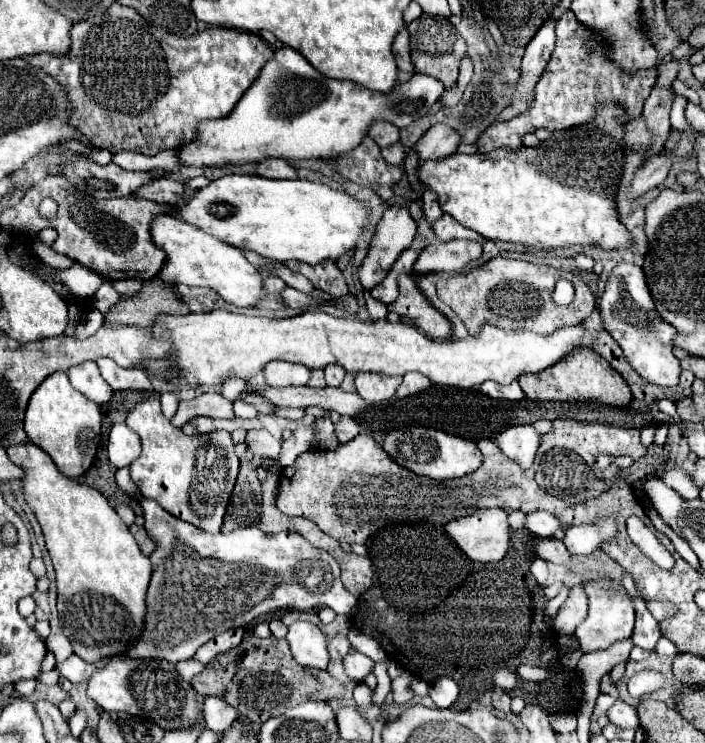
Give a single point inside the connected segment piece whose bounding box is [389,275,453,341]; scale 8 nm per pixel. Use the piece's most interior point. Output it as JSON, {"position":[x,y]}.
{"position":[411,304]}

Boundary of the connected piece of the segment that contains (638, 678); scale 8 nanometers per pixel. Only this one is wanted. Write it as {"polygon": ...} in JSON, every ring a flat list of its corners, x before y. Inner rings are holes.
{"polygon":[[643,671,643,673,635,673,629,679,629,693,631,697,635,697,635,691,657,691,659,687,663,687,665,677,661,673,653,673,653,671]]}

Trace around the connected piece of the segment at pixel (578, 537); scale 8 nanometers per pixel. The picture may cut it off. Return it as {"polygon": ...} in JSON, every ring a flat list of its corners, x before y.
{"polygon":[[611,515,599,517,597,523,569,527,563,537,563,545,571,555,589,555,601,547,603,541,615,537,617,523]]}

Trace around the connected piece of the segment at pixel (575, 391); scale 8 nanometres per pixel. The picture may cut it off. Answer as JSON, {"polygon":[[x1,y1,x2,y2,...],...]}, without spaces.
{"polygon":[[577,347,559,363,547,367,543,373,537,375,523,375,519,377,519,385,527,399,531,401,593,401,603,405,629,405,631,391,623,377,595,351,589,347]]}

